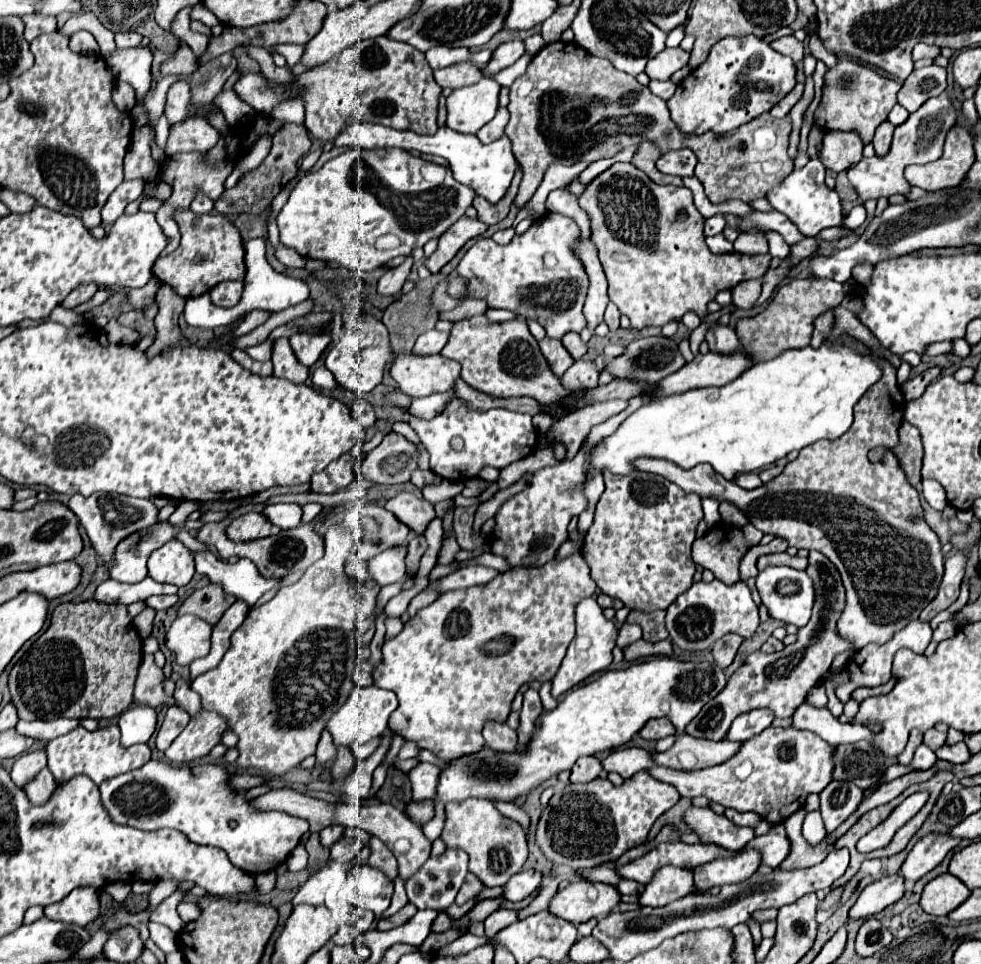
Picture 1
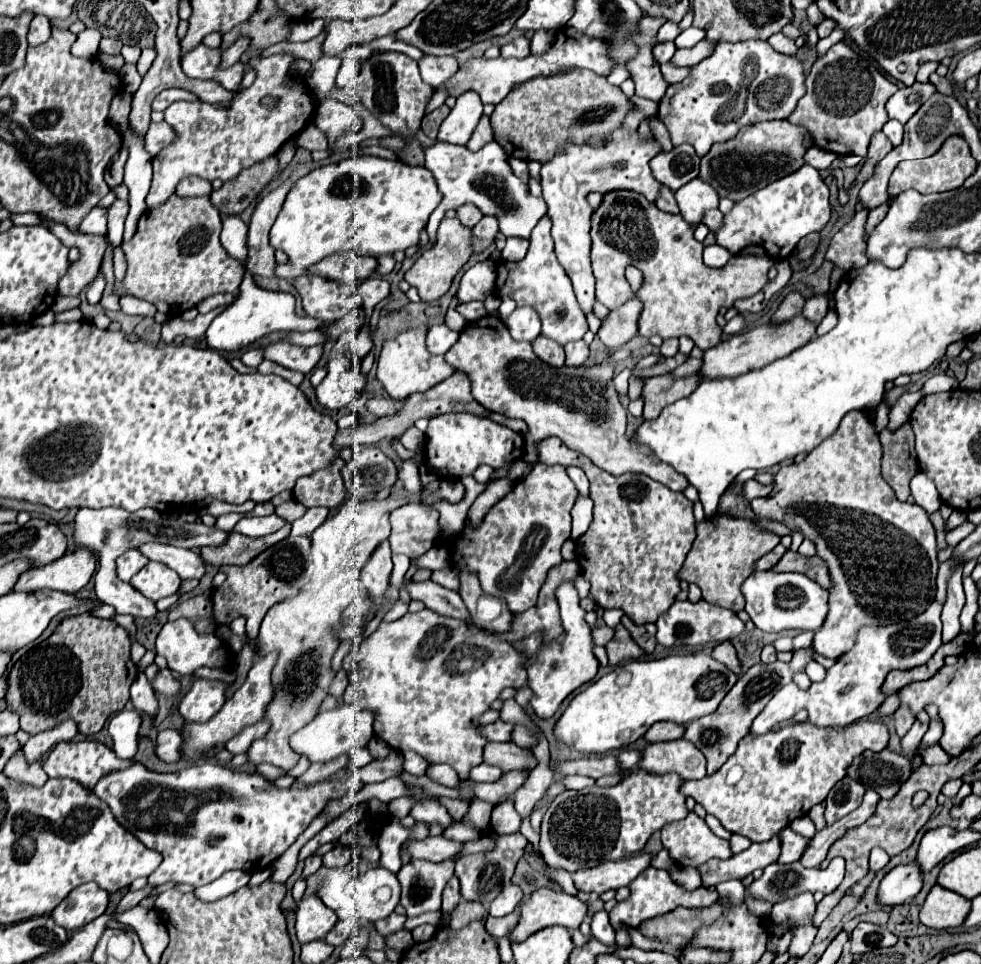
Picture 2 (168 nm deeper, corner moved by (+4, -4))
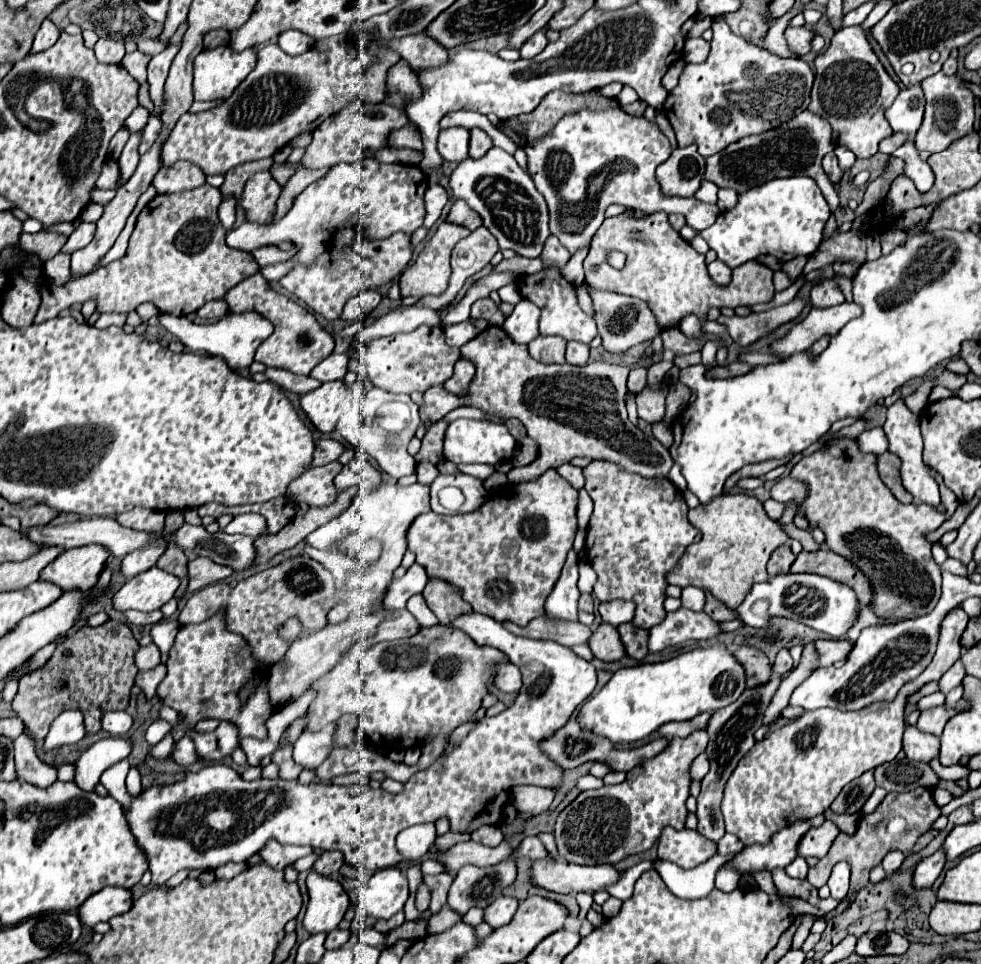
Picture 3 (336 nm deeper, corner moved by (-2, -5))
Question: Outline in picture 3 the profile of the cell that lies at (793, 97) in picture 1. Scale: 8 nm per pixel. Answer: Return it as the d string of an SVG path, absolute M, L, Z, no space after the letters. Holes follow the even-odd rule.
M860 26L838 30L830 46L816 56L814 68L816 80L808 110L832 124L832 136L838 146L846 146L858 158L874 156L878 152L878 142L892 134L884 112L900 94L900 86L888 76L872 52L866 32Z

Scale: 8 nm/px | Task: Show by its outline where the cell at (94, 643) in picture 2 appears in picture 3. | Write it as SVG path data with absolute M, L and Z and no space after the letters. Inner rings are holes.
M108 620L96 628L84 626L66 638L42 668L20 678L20 690L14 696L12 708L24 720L34 740L44 740L52 720L64 710L80 710L84 714L86 734L94 736L102 730L102 716L106 712L128 708L130 690L138 674L134 664L138 648L130 628L122 622Z

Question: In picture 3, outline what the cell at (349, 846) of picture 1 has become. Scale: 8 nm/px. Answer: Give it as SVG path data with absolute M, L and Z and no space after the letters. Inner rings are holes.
M332 850L332 852L322 852L320 858L314 862L314 870L318 874L324 874L324 876L332 876L336 874L344 864L344 856L342 852L338 850Z

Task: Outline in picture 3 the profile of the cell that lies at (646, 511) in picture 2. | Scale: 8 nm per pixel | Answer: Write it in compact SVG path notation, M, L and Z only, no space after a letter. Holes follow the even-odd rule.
M600 460L584 466L584 478L584 488L594 500L584 546L588 562L598 574L594 596L600 602L634 602L634 624L648 630L666 618L666 574L678 564L686 548L700 540L700 532L688 520L682 492L666 478L640 478Z

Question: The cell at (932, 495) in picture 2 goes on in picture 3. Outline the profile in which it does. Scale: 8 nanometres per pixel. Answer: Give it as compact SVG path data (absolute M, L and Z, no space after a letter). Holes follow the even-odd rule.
M896 400L890 408L888 408L888 414L886 414L886 422L884 422L884 432L888 436L888 450L898 454L900 460L902 460L902 482L904 482L904 488L914 496L916 502L924 502L924 504L930 504L930 506L938 506L940 504L940 490L938 490L938 484L936 480L928 474L928 470L924 468L924 462L922 462L922 436L920 436L920 418L916 414L912 414L908 410L908 406L904 404L904 400Z

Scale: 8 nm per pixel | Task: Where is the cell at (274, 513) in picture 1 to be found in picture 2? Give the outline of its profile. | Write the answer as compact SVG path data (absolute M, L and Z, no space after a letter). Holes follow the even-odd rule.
M246 515L234 525L234 531L240 535L246 535L246 537L264 537L264 535L278 531L284 525L286 525L286 521L280 519L278 515L268 515L268 517Z

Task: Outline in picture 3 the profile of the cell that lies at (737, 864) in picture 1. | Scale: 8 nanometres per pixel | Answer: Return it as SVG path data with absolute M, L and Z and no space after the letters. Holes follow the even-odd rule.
M798 820L788 828L782 828L778 836L774 836L772 844L754 844L746 846L740 854L736 854L728 866L732 866L740 874L752 874L760 870L776 870L786 868L798 854L798 840L810 830L810 820Z

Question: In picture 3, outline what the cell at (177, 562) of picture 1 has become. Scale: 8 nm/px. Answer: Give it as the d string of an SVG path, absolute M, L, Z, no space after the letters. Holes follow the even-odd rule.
M154 566L138 576L134 576L132 580L128 580L114 594L114 598L112 598L114 608L120 612L124 612L128 608L134 608L140 612L160 610L160 606L164 606L174 596L178 586L180 586L180 578Z

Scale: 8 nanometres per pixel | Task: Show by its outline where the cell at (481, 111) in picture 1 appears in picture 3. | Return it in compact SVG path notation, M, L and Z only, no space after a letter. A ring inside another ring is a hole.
M462 126L446 128L438 136L438 152L448 162L458 162L468 156L468 142L470 142L470 130Z

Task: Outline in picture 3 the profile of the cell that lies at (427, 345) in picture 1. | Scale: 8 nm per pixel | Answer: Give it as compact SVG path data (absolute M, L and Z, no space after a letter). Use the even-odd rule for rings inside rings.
M470 320L452 324L452 326L444 326L444 336L446 336L448 346L462 346L468 340L472 340L476 334L478 334L478 330L472 326Z

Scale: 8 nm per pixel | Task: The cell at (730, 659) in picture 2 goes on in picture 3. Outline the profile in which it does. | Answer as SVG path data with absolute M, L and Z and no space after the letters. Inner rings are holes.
M740 646L738 650L734 650L734 658L746 670L746 684L748 686L764 684L772 674L770 672L770 660L766 658L766 654L762 650L756 650L750 646Z

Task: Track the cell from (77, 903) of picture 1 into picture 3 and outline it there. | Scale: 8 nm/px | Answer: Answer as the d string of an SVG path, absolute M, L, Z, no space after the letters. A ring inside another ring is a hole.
M104 888L94 892L78 906L78 918L84 926L94 928L100 922L108 922L120 912L128 912L132 904L130 890L124 888Z

